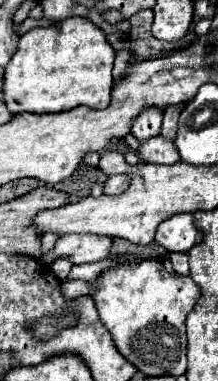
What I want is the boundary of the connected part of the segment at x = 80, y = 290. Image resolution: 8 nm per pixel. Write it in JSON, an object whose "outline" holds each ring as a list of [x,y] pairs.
{"outline":[[[66,280],[61,283],[61,292],[66,299],[72,300],[89,294],[90,287],[82,280]]]}

